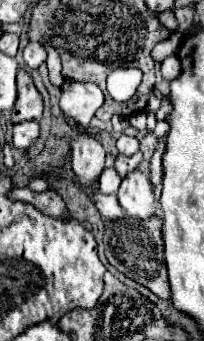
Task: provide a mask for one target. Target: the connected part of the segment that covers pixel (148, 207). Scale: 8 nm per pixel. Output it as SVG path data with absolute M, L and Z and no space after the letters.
M140 170L128 172L118 188L118 204L124 208L126 216L132 218L146 220L148 216L156 214L156 194L148 184L148 176L144 176Z

